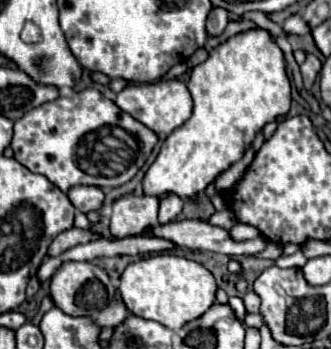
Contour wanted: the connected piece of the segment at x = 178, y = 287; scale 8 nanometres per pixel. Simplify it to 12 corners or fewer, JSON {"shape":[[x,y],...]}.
{"shape":[[174,254],[130,264],[132,314],[174,330],[216,302],[214,276]]}

